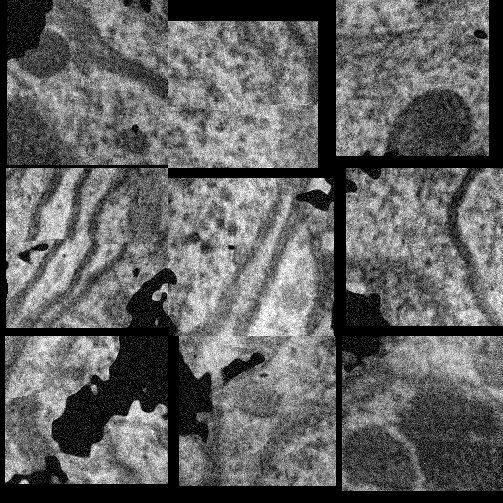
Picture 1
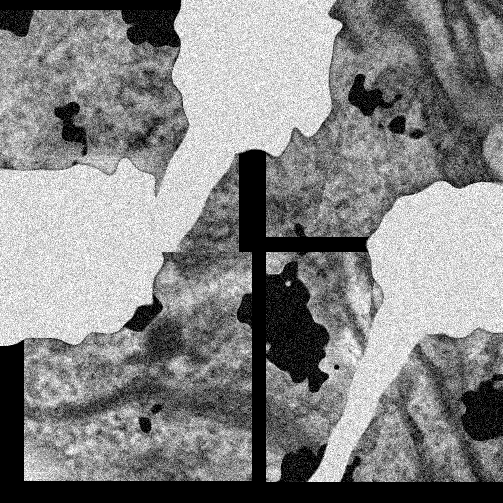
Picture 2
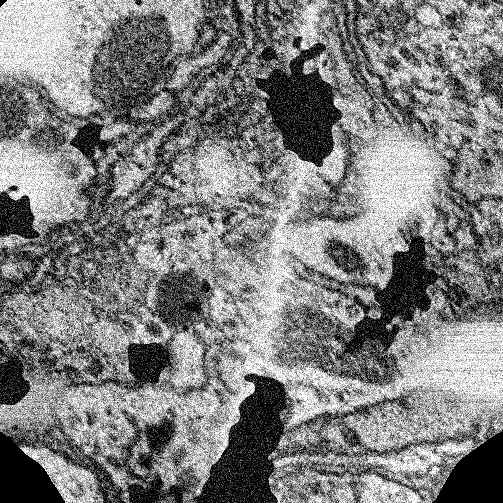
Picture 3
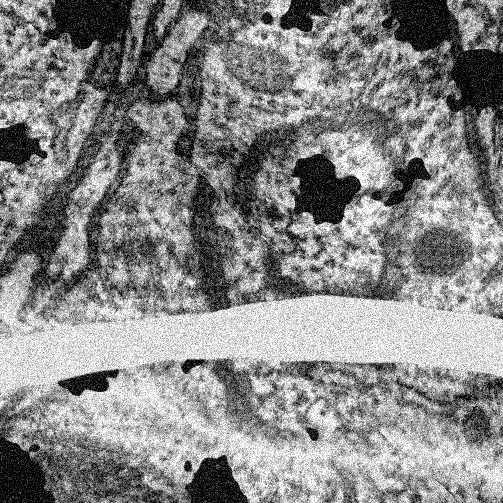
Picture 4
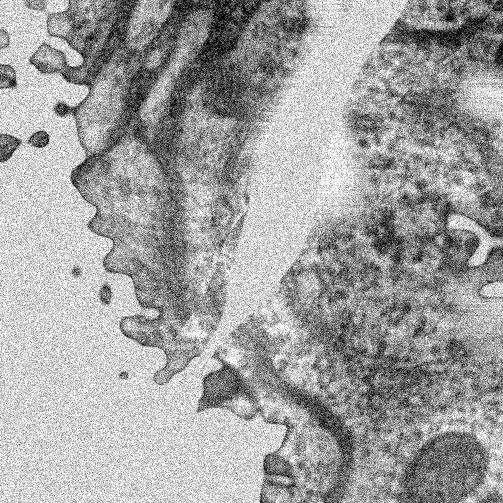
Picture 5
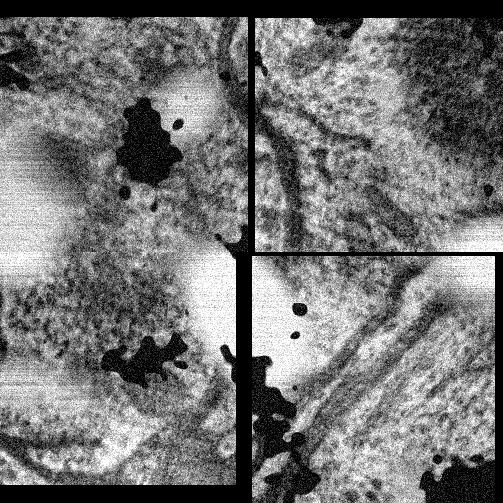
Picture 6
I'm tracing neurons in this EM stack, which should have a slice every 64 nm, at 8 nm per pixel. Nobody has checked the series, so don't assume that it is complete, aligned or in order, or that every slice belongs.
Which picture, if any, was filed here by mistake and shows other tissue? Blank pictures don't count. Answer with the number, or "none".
3

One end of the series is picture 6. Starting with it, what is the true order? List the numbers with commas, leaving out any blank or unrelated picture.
6, 4, 2, 5, 1

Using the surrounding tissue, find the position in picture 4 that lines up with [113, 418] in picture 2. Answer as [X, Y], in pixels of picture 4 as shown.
[280, 419]

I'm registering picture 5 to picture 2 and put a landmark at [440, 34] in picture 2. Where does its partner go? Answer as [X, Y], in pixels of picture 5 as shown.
[172, 74]

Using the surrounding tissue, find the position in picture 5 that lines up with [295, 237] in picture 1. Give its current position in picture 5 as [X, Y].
[113, 58]

